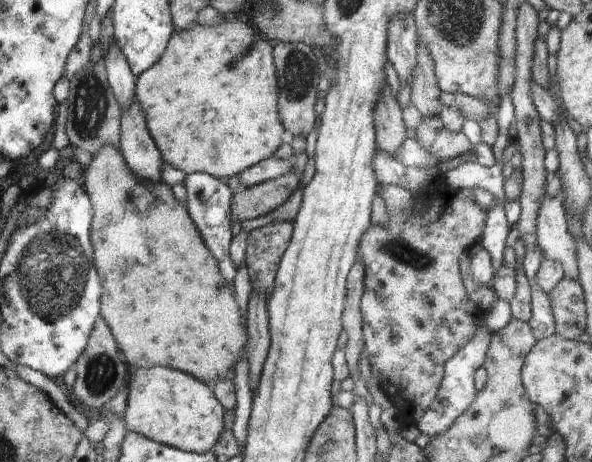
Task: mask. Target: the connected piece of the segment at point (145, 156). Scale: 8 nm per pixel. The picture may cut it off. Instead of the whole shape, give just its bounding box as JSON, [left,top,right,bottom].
[119,101,163,182]

